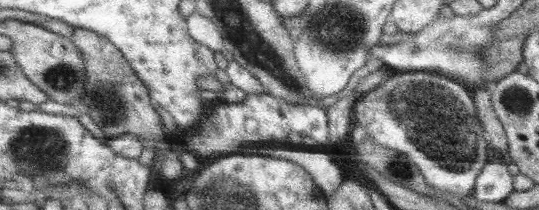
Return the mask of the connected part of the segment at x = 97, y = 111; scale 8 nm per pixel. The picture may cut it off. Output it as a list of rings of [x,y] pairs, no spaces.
[[[76,28],[77,33],[72,39],[83,52],[87,63],[88,80],[85,81],[85,96],[81,102],[88,107],[88,114],[104,132],[107,138],[115,138],[125,133],[133,133],[141,139],[143,147],[151,148],[155,157],[161,157],[155,162],[156,173],[167,179],[179,179],[183,173],[187,173],[184,167],[182,155],[169,149],[169,141],[165,135],[165,127],[161,121],[161,115],[157,113],[156,105],[152,99],[149,87],[129,62],[123,57],[124,53],[117,49],[112,41],[107,41],[104,35],[100,35],[90,29]]]

